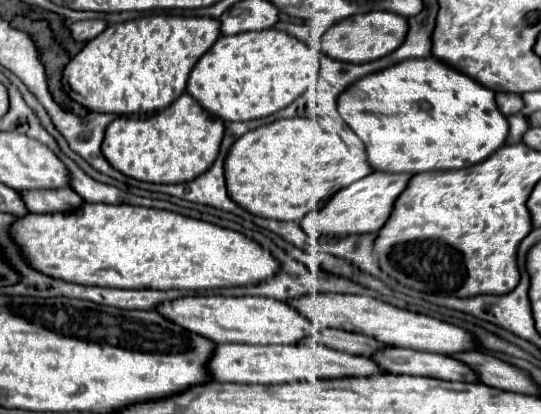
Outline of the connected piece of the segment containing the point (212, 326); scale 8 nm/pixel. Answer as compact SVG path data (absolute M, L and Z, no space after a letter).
M195 295L173 299L171 303L159 303L155 307L159 315L179 323L187 331L195 331L213 343L251 343L251 345L295 345L311 333L323 329L323 325L311 323L283 301L267 297L221 297L221 295Z

